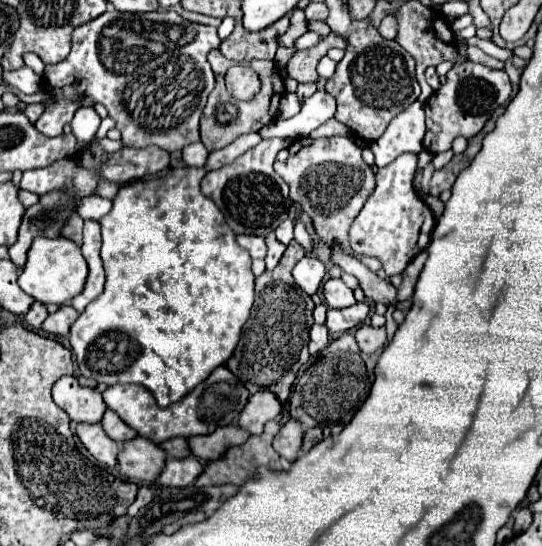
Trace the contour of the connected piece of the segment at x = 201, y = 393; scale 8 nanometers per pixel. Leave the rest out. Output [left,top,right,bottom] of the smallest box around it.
[103,366,249,444]

